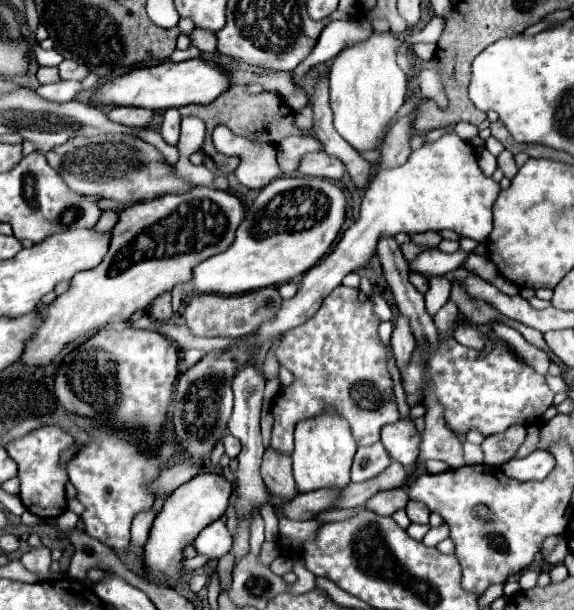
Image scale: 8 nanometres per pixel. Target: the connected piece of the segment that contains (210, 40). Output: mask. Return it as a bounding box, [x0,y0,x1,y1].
[192,30,216,52]

